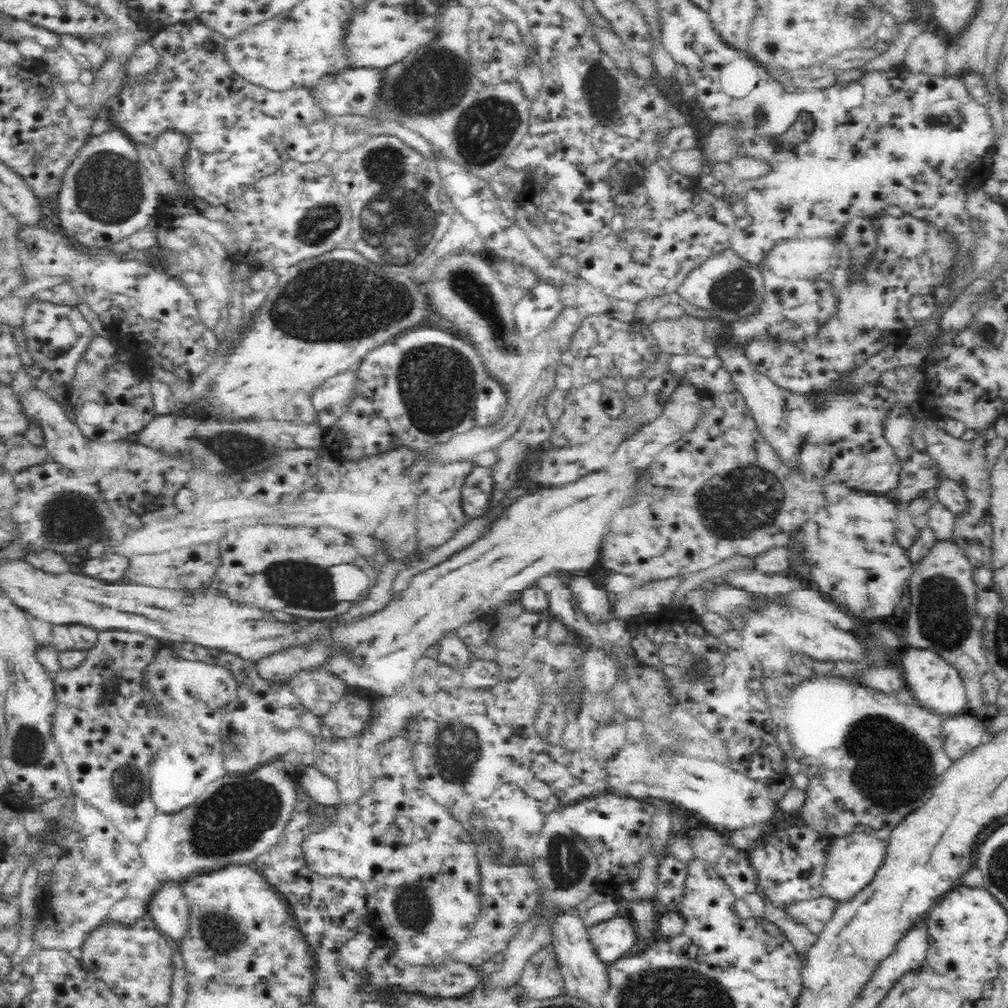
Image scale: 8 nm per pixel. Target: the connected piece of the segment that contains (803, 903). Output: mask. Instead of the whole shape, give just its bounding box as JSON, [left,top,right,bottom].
[783,896,837,934]

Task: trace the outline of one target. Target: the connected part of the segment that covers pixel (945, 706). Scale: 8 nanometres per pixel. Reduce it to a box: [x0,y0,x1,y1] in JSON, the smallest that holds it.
[899,647,968,716]

